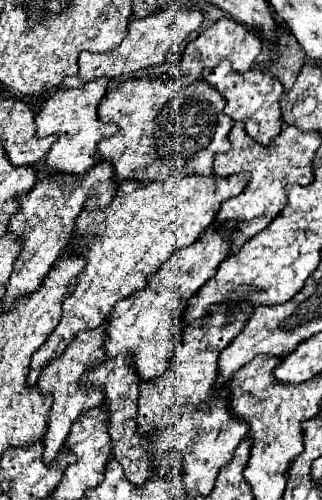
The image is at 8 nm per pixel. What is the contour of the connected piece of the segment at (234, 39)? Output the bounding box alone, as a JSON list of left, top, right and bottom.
[180,18,262,84]

